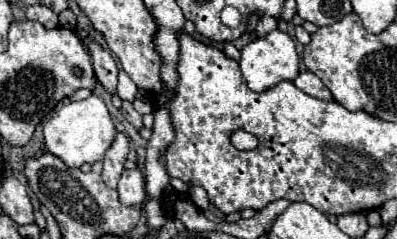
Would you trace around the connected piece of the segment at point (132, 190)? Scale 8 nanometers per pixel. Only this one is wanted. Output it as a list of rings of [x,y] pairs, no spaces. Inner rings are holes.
[[[140,169],[124,171],[118,181],[118,195],[124,205],[130,207],[142,207],[146,199],[146,187],[144,187],[144,175]]]

